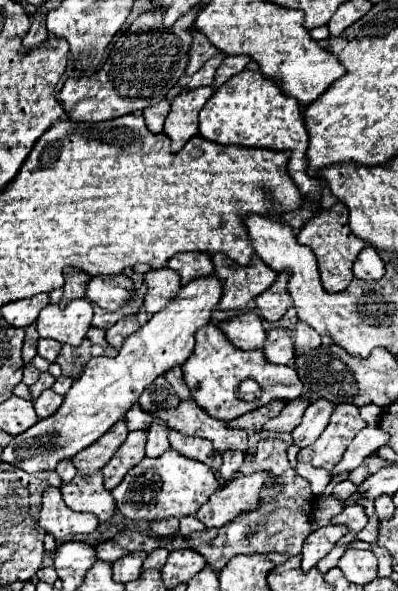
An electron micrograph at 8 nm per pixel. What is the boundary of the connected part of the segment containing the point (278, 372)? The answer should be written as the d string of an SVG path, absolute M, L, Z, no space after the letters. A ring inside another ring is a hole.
M206 325L196 331L196 349L182 365L184 381L192 391L194 401L212 417L222 421L232 421L246 415L258 407L268 405L272 399L298 399L302 393L302 381L292 367L274 365L266 361L262 351L242 351L236 349L228 337L214 325ZM244 379L254 379L260 385L258 393L240 393L240 383Z

